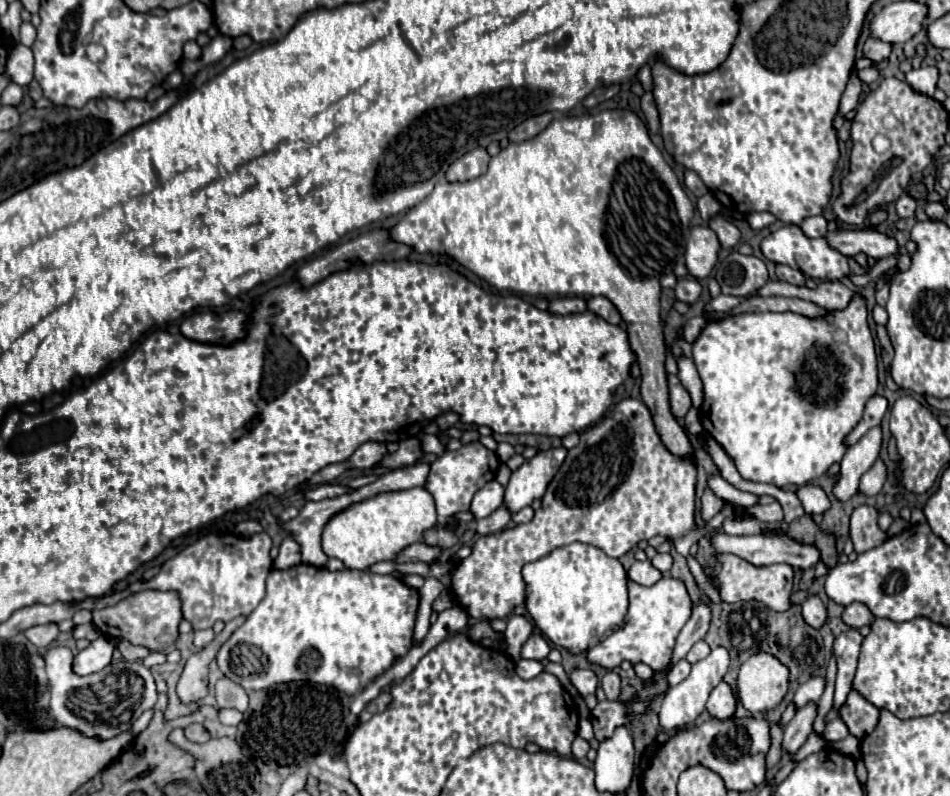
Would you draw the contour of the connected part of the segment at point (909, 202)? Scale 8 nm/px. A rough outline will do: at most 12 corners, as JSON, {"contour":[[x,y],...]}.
{"contour":[[903,194],[895,202],[899,218],[909,218],[915,212],[917,202]]}

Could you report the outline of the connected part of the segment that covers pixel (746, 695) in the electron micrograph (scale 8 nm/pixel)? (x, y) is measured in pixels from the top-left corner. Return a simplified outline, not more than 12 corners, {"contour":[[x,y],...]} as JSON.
{"contour":[[769,652],[739,668],[749,712],[769,712],[787,694],[789,670]]}

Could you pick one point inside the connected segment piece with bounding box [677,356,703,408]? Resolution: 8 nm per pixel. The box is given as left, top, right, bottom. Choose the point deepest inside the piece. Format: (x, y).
(688, 375)

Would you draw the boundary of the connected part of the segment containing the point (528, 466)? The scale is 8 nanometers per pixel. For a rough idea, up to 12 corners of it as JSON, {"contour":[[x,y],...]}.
{"contour":[[539,452],[511,474],[503,506],[515,514],[543,498],[567,456]]}

